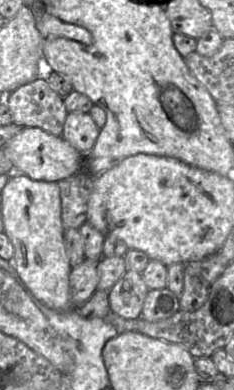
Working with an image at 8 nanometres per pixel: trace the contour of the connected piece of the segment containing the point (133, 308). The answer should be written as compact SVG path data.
M127 270L108 291L111 312L126 319L140 318L148 291L142 275Z

